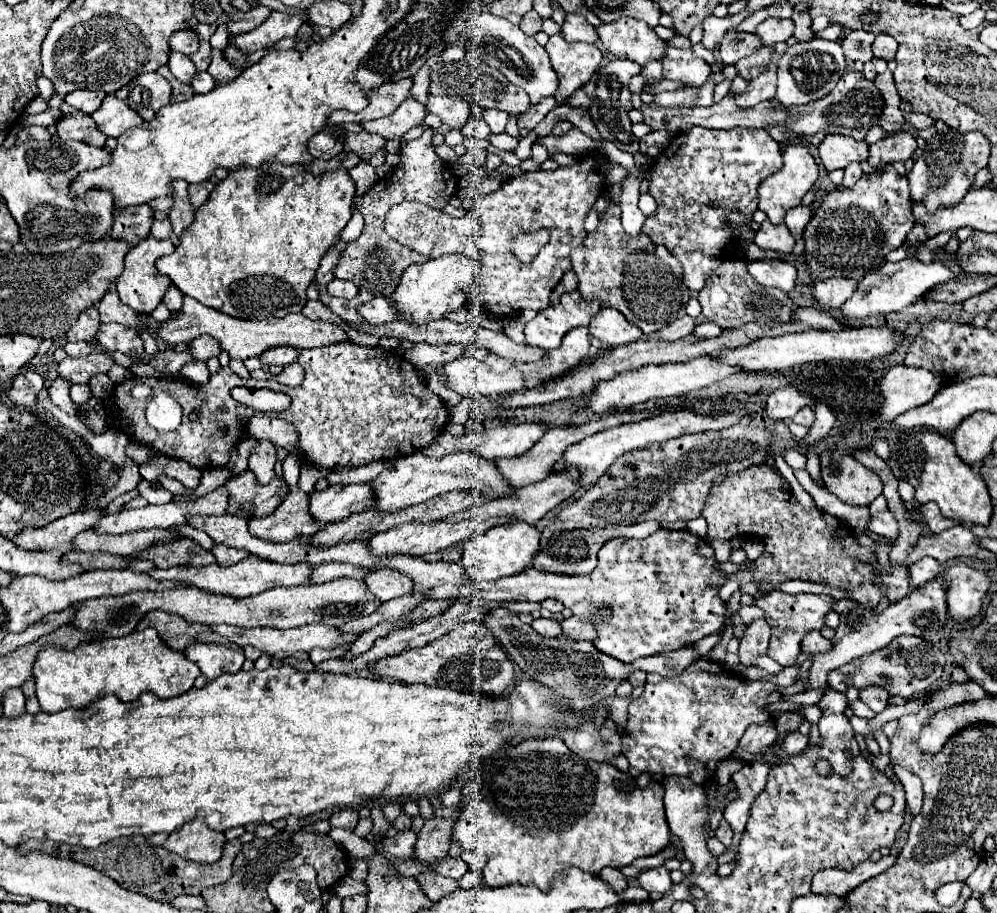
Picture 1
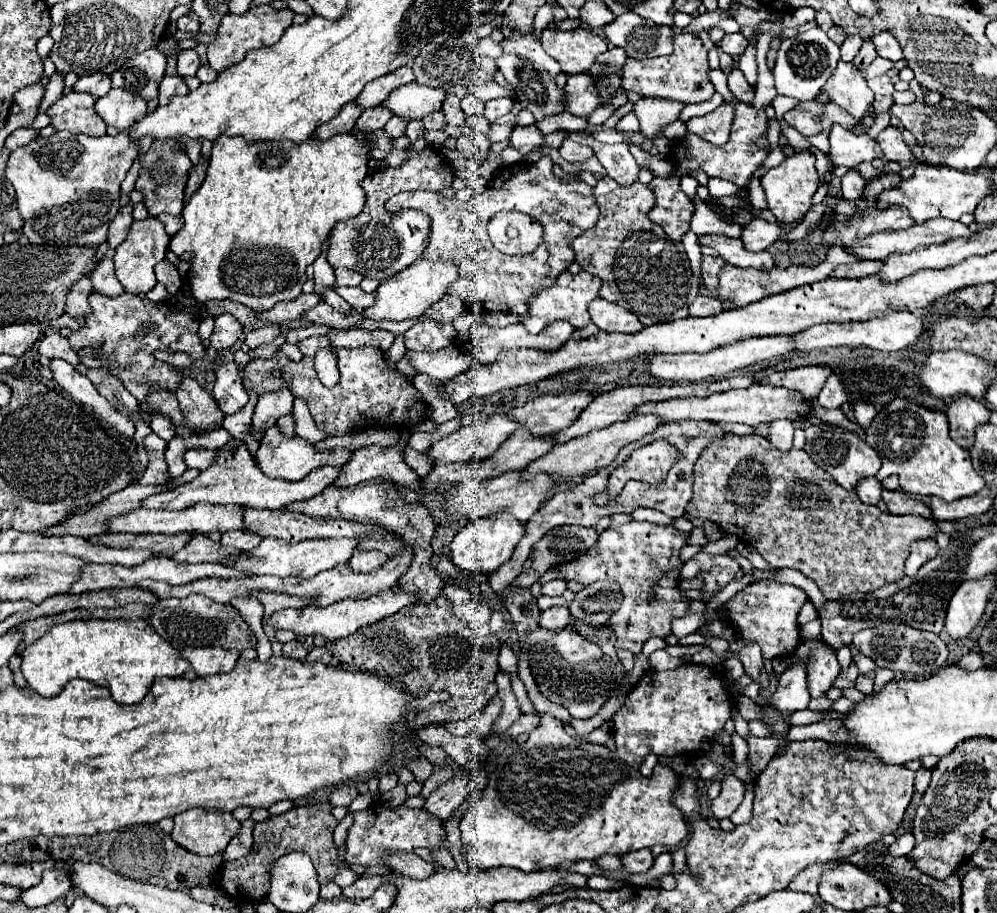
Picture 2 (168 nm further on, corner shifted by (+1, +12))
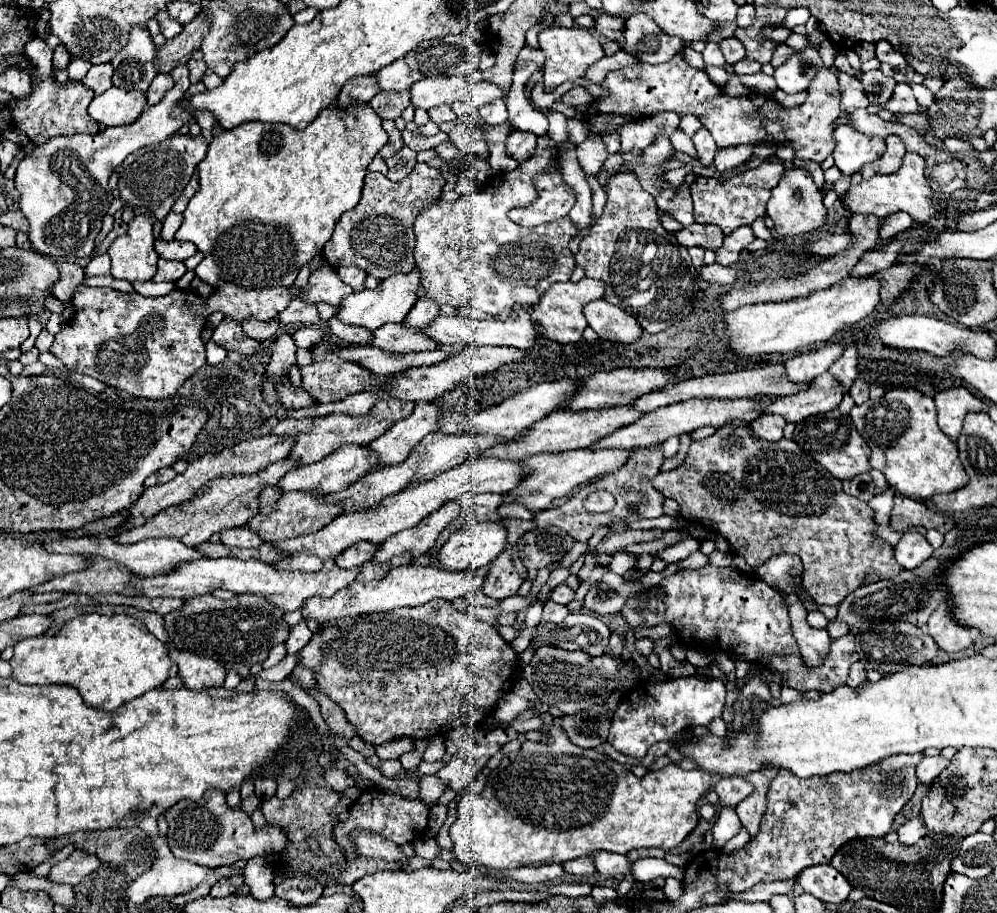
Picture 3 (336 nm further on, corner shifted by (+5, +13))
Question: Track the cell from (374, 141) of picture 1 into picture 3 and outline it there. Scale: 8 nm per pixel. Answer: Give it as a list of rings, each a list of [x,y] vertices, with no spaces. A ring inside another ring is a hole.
[[[379,91],[371,101],[369,105],[375,109],[375,113],[381,117],[381,119],[397,119],[401,117],[401,113],[411,105],[409,103],[409,93],[403,91],[403,93],[397,93],[397,91]]]

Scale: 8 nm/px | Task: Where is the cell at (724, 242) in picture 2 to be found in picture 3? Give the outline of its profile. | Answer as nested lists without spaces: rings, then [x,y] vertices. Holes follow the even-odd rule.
[[[693,223],[689,227],[683,227],[679,233],[675,233],[679,245],[683,247],[695,247],[695,245],[701,245],[703,249],[709,249],[709,251],[717,251],[719,245],[723,245],[723,231],[715,225],[699,225],[699,223]]]

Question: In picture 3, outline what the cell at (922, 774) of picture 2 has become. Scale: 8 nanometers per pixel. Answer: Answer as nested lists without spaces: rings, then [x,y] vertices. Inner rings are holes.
[[[939,755],[935,757],[923,757],[917,765],[917,781],[919,785],[931,785],[931,781],[949,765],[949,759],[943,759]]]

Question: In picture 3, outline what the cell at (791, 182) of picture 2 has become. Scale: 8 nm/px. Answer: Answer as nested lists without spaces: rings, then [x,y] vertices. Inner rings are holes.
[[[793,167],[783,173],[777,187],[771,191],[771,199],[767,201],[767,215],[775,223],[775,231],[779,237],[795,237],[799,233],[807,233],[819,229],[825,221],[825,207],[819,189],[815,187],[807,169]]]

